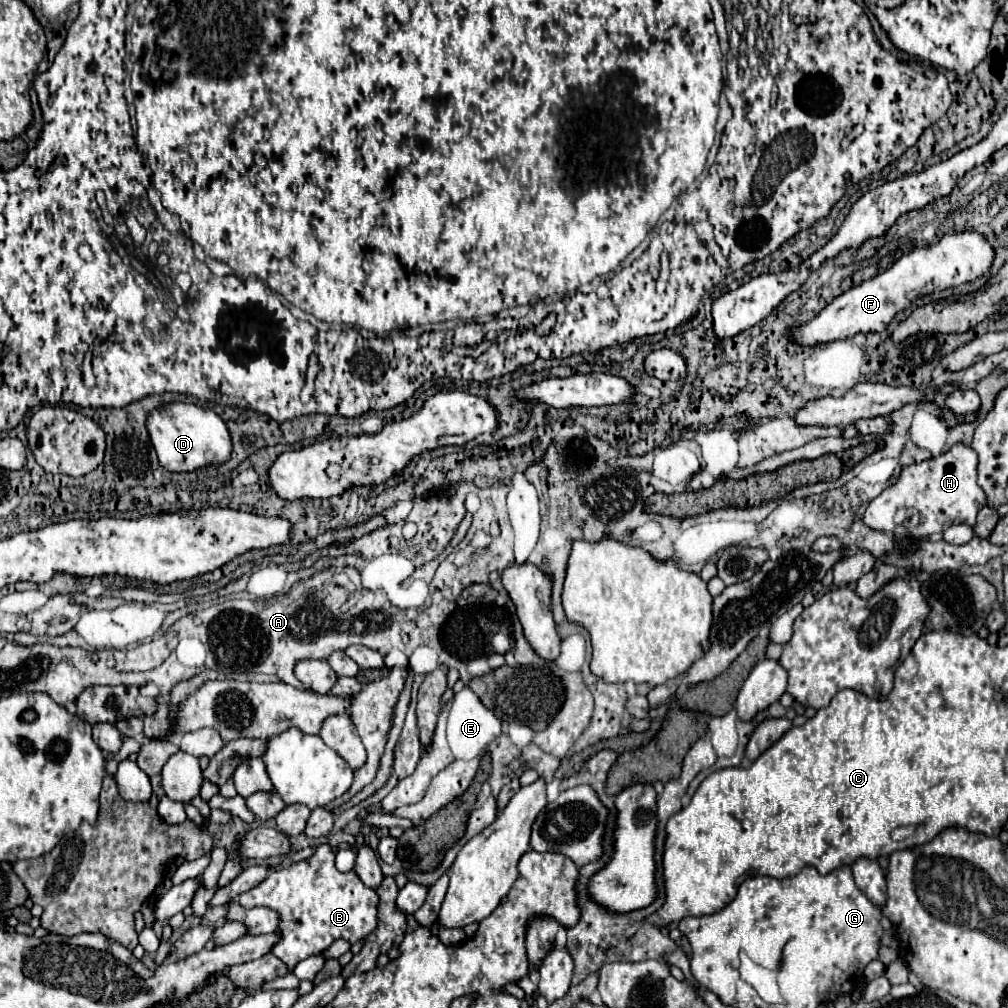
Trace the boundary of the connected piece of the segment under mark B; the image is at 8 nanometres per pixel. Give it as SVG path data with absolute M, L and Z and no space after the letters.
M326 843L318 845L310 859L284 865L278 871L268 873L262 883L242 893L238 903L242 907L264 905L280 913L282 941L272 949L272 953L288 967L290 973L302 959L324 953L336 939L356 943L376 929L376 891L366 887L356 873L340 873L334 867L334 851Z

